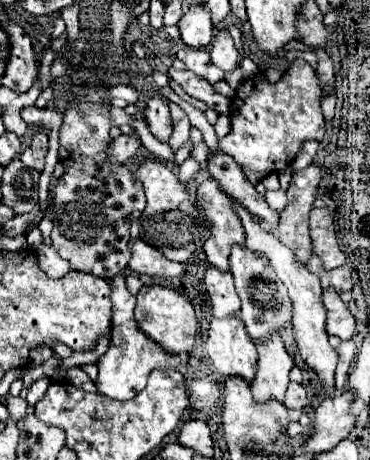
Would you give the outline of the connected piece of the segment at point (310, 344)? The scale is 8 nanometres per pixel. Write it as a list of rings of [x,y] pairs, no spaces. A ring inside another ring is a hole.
[[[233,201],[233,209],[237,209],[237,217],[241,219],[245,233],[247,233],[247,247],[253,249],[253,253],[257,253],[259,257],[265,257],[269,261],[269,265],[273,267],[273,271],[277,273],[277,277],[285,283],[285,287],[289,289],[289,297],[293,301],[293,333],[295,333],[295,341],[299,347],[299,355],[303,357],[303,361],[323,379],[325,391],[333,393],[333,373],[335,373],[335,365],[337,365],[337,353],[333,351],[333,347],[327,341],[327,333],[325,333],[325,307],[321,303],[321,285],[319,285],[319,277],[311,275],[305,265],[297,263],[297,257],[293,257],[293,251],[285,245],[281,245],[281,241],[269,233],[263,225],[257,225],[257,221],[253,221],[251,213],[241,207],[237,201]]]

